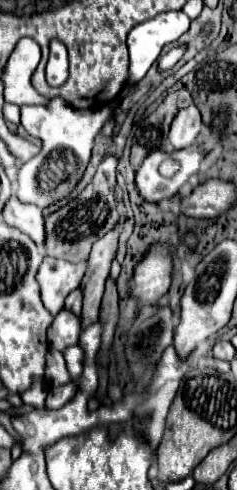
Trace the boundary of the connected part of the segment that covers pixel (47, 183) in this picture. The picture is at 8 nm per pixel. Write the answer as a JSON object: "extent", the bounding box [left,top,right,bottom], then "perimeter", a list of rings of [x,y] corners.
{"extent":[17,98,111,210],"perimeter":[[[53,98],[49,106],[23,106],[21,124],[31,134],[43,140],[41,152],[25,162],[25,172],[17,178],[17,198],[23,204],[35,204],[39,210],[47,210],[63,196],[67,196],[77,182],[83,178],[91,158],[95,136],[103,124],[111,118],[111,108],[103,106],[97,110],[77,110],[61,98]]]}

